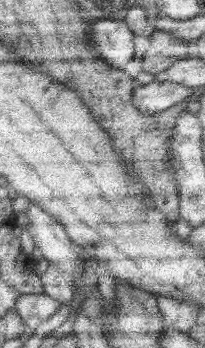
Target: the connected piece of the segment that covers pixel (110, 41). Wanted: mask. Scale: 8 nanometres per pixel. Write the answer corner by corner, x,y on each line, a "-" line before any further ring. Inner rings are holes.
98,20
92,24
92,42
98,54
114,68
124,66
134,58
134,32
124,20

